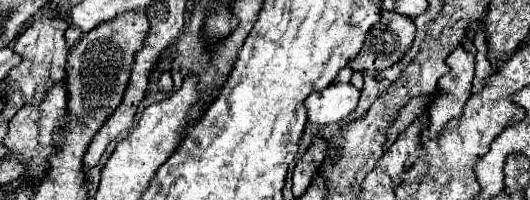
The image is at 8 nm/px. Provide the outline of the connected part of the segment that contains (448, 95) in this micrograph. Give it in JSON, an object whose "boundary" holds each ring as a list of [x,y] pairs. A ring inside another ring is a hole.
{"boundary":[[[458,46],[446,60],[450,70],[438,82],[438,96],[428,108],[430,126],[428,136],[436,136],[444,124],[456,116],[460,116],[466,100],[472,94],[472,78],[474,78],[474,54],[466,52]]]}

